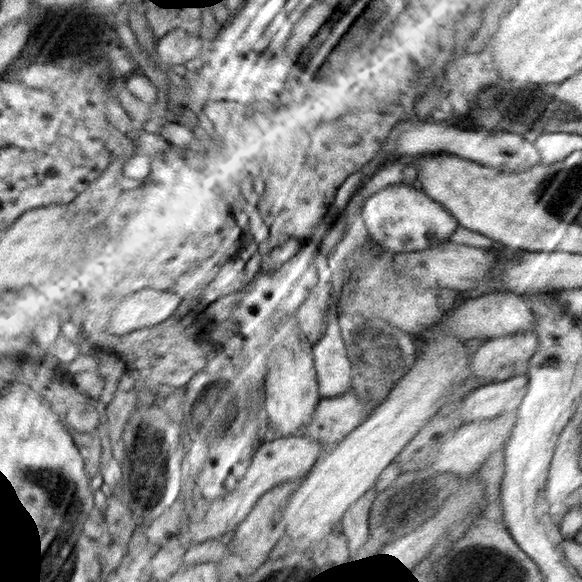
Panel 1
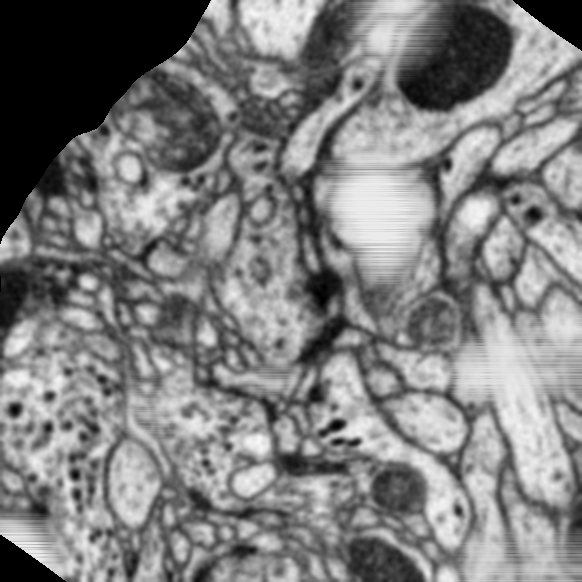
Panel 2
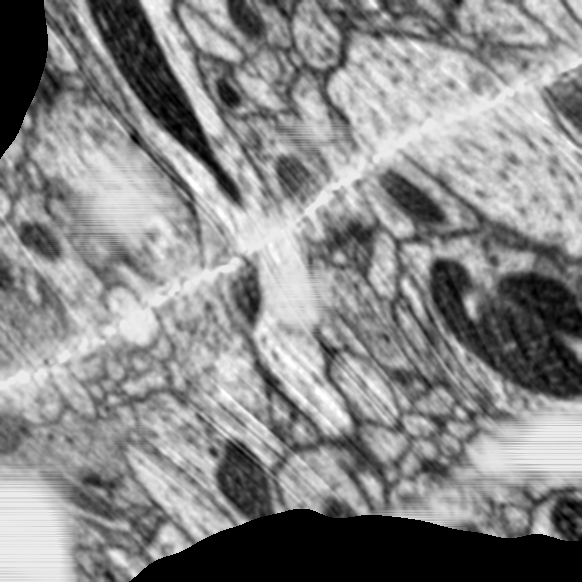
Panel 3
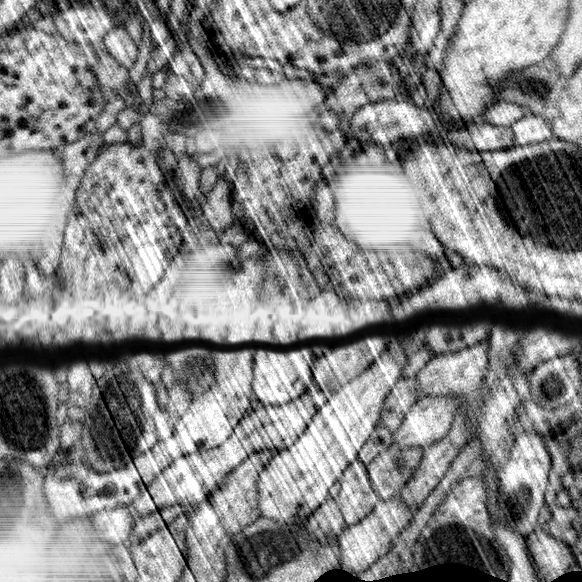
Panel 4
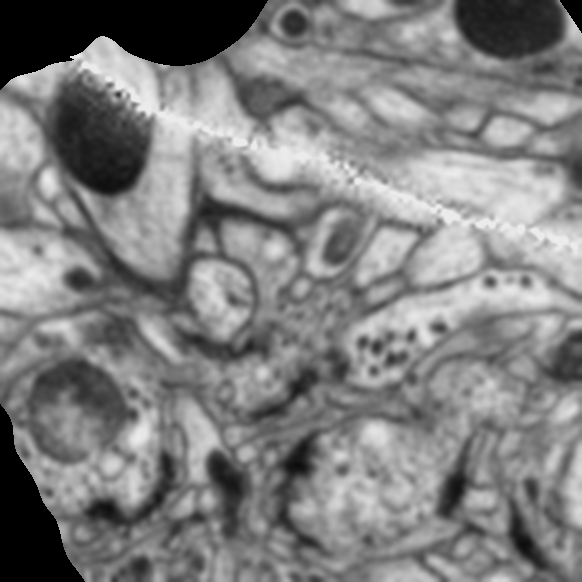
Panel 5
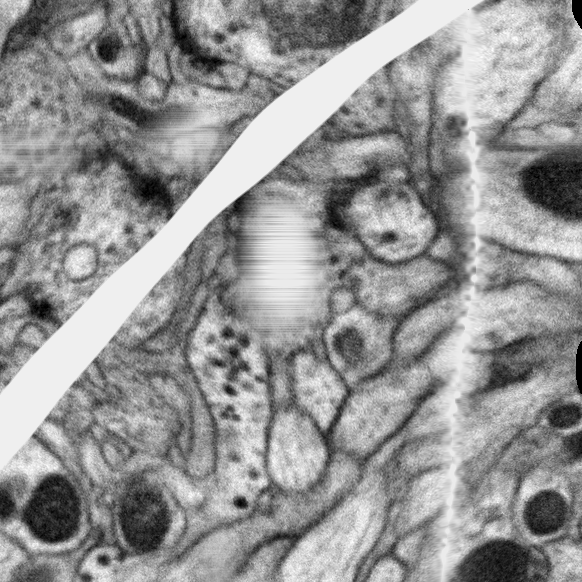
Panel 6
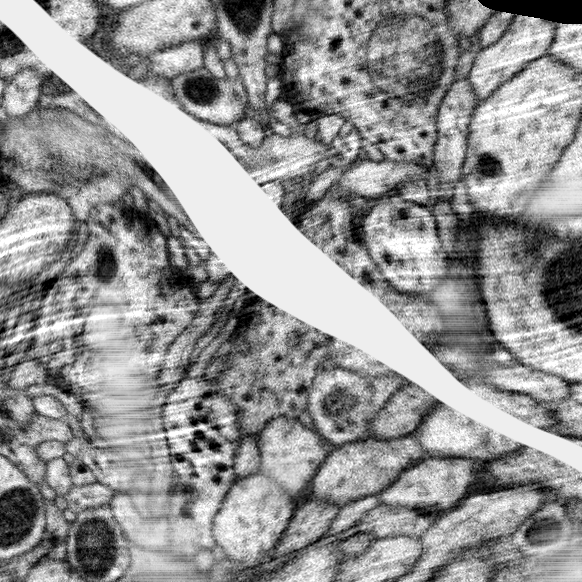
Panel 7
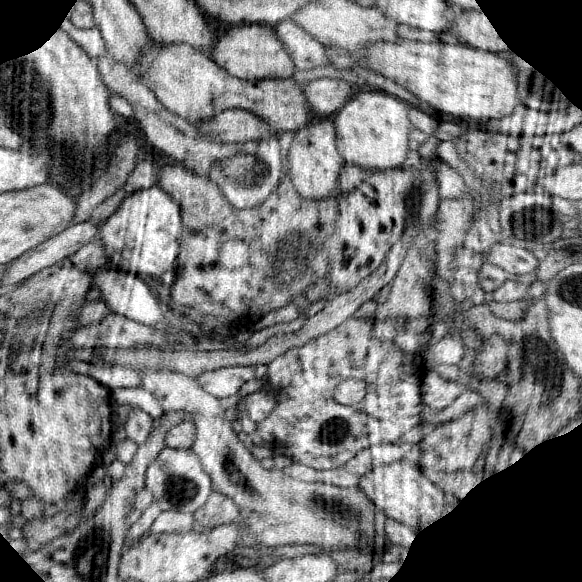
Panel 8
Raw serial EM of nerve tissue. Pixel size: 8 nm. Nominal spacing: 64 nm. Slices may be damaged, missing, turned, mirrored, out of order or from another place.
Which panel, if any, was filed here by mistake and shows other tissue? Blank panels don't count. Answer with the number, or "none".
3

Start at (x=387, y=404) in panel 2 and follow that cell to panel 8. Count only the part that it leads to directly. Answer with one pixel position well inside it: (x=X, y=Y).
(x=371, y=132)

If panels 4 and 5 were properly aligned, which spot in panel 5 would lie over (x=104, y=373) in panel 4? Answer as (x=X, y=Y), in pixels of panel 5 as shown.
(x=551, y=389)

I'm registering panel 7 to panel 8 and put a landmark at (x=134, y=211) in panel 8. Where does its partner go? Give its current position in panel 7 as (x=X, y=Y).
(x=424, y=252)

